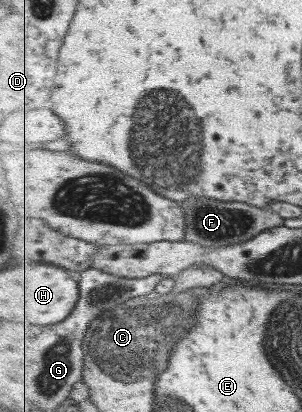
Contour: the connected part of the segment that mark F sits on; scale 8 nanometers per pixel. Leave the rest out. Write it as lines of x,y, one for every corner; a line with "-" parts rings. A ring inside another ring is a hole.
188,197
180,202
186,212
186,242
208,246
222,246
250,240
258,234
275,227
286,225
285,218
267,207
248,205
240,201
220,201
208,197

